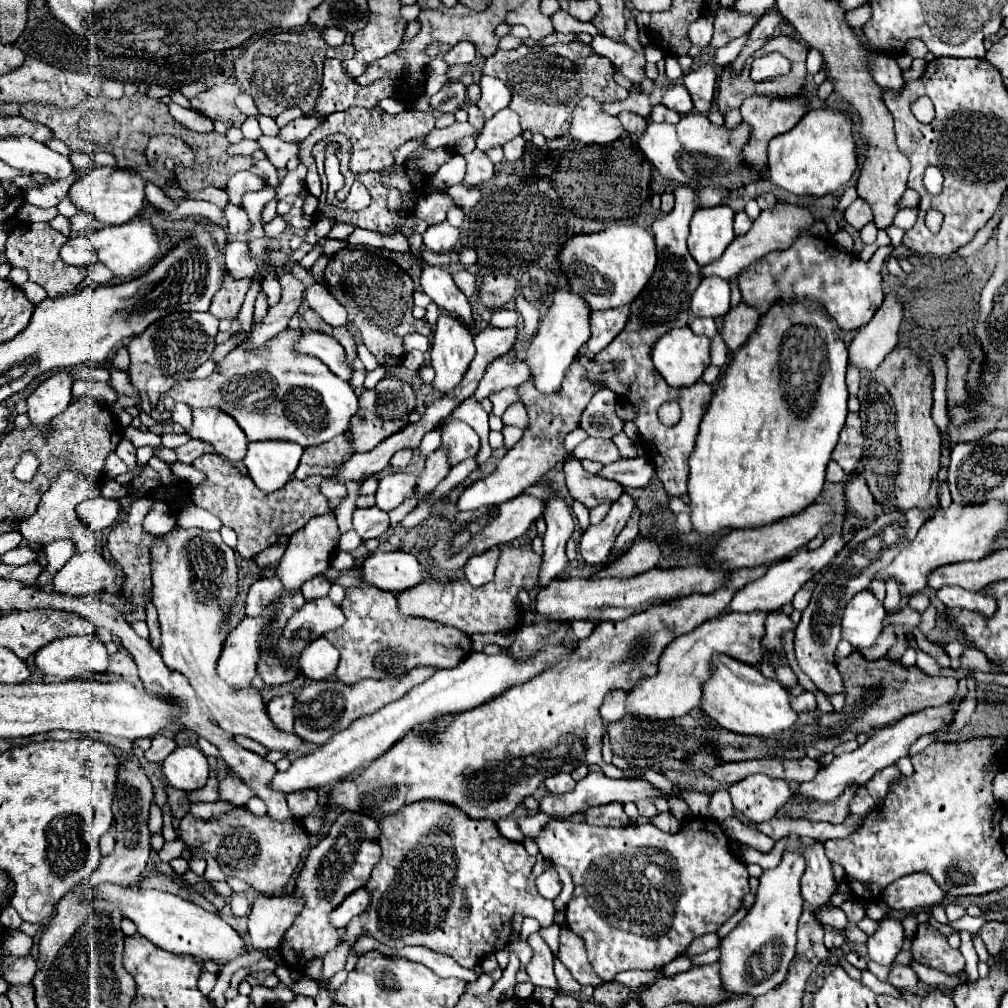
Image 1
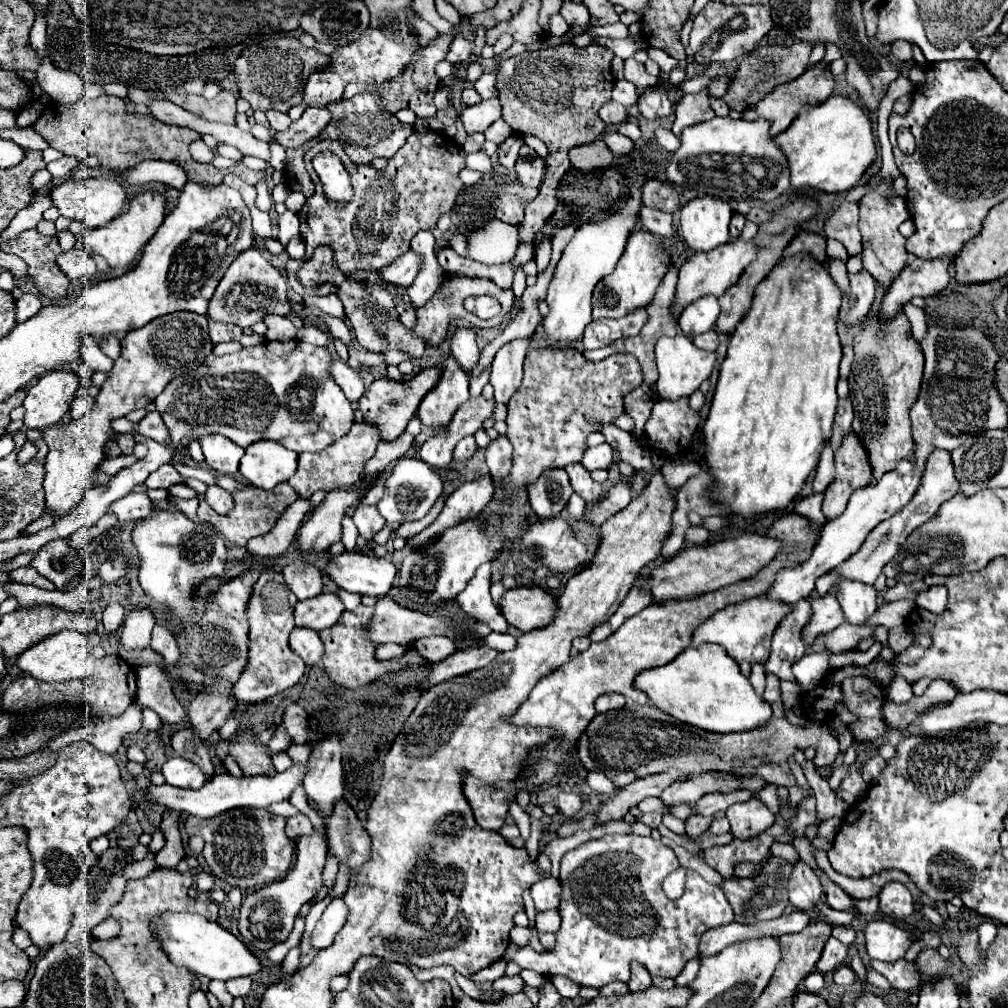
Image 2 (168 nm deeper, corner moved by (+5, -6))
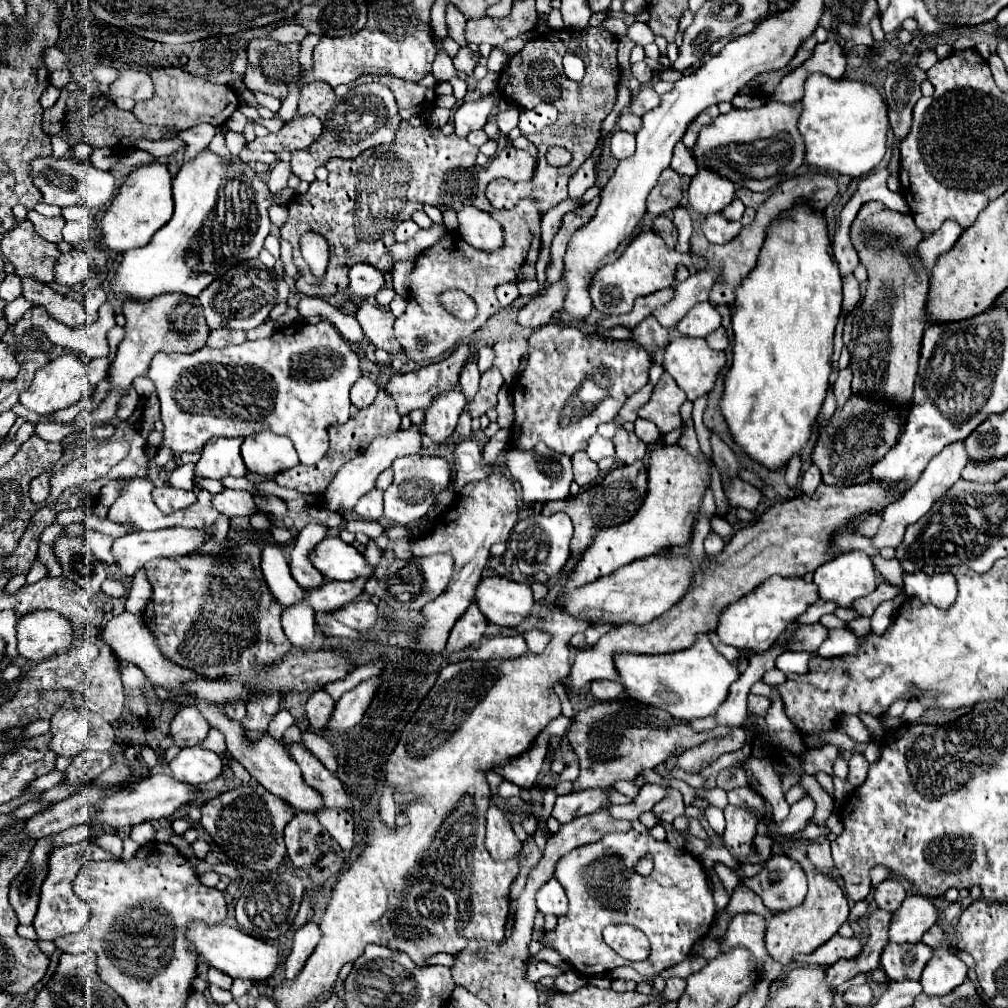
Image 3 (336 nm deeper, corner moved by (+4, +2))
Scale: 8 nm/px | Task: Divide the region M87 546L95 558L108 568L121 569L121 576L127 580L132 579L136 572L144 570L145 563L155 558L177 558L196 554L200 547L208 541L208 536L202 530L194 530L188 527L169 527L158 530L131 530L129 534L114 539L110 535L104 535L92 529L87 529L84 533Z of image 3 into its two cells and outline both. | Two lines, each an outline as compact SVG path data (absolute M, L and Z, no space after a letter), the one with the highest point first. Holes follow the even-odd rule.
M169 527L158 530L131 530L129 534L115 539L112 552L118 561L116 569L121 569L121 576L127 580L132 579L136 572L144 570L145 563L155 558L177 558L196 554L200 547L208 541L208 536L202 530L188 527Z
M87 529L84 533L84 539L97 560L102 562L108 568L111 568L110 565L113 565L113 568L117 567L118 561L114 559L112 552L115 541L113 537L93 531L92 529Z

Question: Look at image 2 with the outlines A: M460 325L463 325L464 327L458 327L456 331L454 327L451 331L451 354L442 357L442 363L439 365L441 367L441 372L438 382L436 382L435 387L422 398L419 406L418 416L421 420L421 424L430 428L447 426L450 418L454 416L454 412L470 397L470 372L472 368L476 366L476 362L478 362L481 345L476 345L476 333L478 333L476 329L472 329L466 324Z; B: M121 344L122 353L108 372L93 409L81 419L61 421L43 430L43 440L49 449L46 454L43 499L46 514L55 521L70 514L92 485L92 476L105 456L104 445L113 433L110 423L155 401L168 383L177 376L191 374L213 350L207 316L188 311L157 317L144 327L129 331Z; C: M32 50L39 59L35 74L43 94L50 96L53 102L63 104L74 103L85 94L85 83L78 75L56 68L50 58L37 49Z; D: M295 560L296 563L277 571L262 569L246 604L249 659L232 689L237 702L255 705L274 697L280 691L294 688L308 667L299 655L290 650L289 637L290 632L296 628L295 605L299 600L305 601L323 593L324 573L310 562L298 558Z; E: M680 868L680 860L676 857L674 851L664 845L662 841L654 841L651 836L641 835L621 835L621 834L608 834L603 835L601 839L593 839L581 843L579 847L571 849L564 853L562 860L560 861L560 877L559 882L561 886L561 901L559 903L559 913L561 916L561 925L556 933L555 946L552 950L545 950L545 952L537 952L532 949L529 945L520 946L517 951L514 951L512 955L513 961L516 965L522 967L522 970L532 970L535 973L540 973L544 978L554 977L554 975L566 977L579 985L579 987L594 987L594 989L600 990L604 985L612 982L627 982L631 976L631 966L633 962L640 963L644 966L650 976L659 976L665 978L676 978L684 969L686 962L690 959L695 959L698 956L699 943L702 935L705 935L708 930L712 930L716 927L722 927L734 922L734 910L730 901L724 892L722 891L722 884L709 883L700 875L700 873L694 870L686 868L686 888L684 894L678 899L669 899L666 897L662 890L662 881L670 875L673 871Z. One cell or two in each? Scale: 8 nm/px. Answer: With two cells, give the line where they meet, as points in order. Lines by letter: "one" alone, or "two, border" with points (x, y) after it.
A: two, border (451, 353), (453, 358), (469, 373)
B: one
C: one
D: two, border (280, 570), (285, 584), (298, 600)
E: one

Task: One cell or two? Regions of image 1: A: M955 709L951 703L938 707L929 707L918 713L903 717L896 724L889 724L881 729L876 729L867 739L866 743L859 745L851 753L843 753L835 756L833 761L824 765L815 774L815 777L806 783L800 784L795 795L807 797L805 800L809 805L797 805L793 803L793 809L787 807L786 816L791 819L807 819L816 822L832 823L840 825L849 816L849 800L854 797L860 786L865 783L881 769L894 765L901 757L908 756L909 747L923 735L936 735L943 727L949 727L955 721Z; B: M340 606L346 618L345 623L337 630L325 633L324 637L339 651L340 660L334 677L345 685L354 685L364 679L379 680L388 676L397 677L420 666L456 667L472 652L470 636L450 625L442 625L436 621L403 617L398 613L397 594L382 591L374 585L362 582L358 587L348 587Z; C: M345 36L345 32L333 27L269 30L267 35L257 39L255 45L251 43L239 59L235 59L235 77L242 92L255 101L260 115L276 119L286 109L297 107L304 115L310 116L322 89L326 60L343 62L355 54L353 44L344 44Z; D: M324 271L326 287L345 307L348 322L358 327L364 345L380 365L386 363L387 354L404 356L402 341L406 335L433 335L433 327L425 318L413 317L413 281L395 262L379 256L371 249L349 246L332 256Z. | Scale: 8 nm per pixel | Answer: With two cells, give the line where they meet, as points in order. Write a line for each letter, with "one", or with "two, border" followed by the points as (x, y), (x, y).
A: two, border (859, 786), (855, 783), (850, 784), (839, 796), (832, 800), (809, 800)
B: one
C: two, border (321, 30), (320, 36), (329, 45), (343, 44)
D: one

